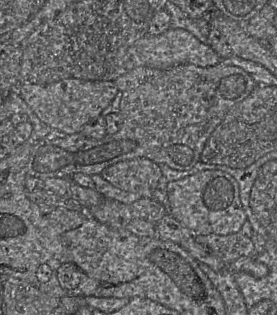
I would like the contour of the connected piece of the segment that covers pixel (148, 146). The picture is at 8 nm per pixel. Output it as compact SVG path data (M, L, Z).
M218 63L200 67L194 64L179 64L169 69L145 66L134 67L114 80L122 93L119 114L122 118L120 129L102 139L88 138L81 132L54 140L41 139L34 142L27 164L27 175L43 180L51 177L70 178L75 173L89 176L100 174L106 167L123 160L147 158L157 164L166 164L175 170L189 170L200 159L208 138L221 123L227 112L247 98L257 86L255 80L243 69Z

